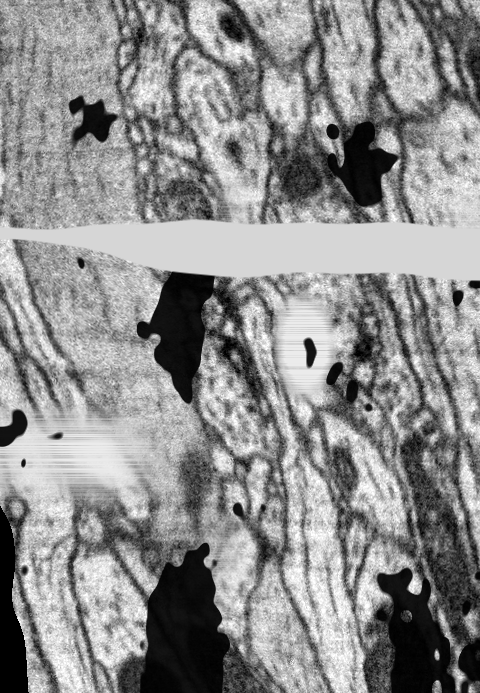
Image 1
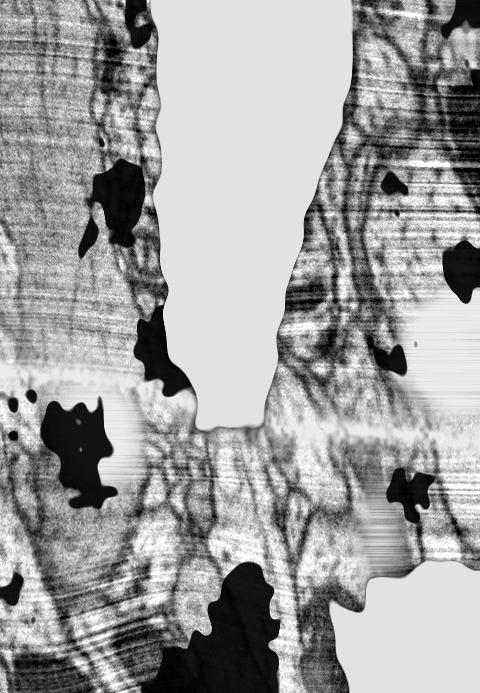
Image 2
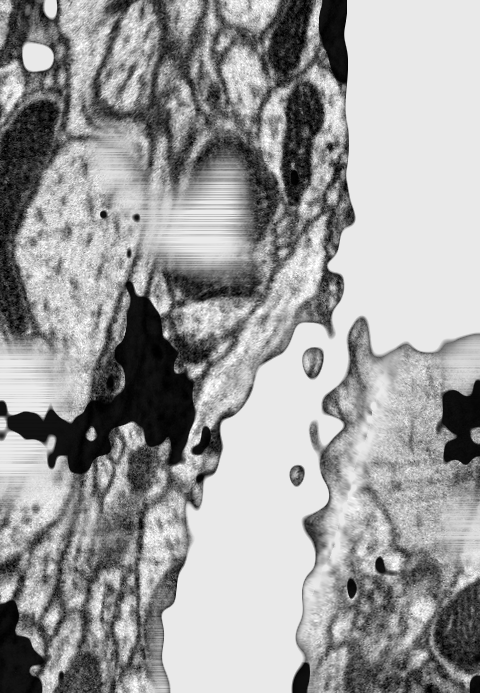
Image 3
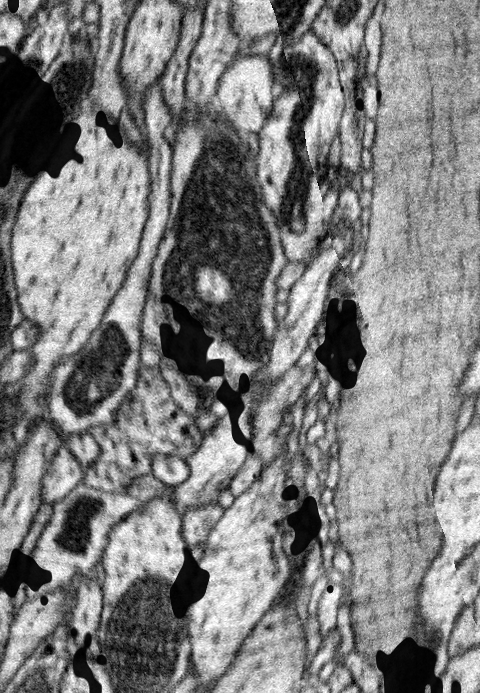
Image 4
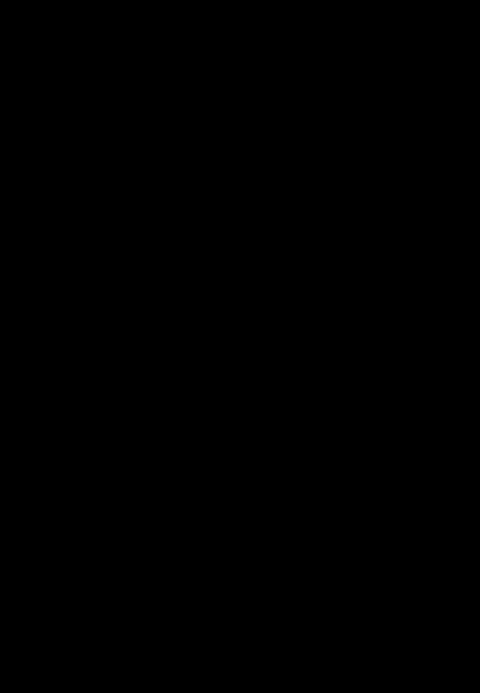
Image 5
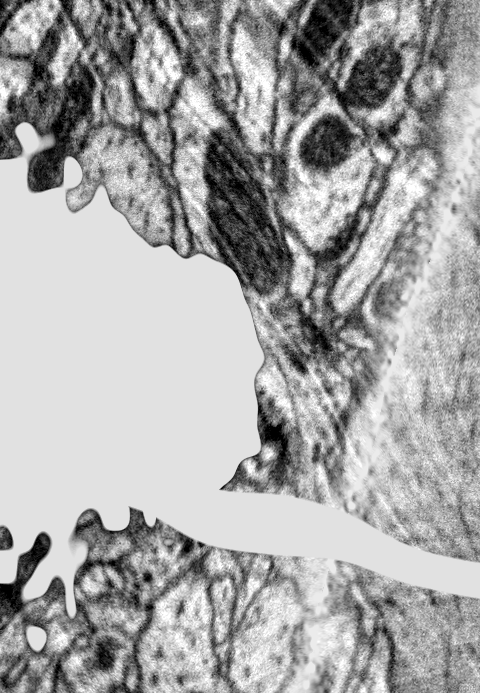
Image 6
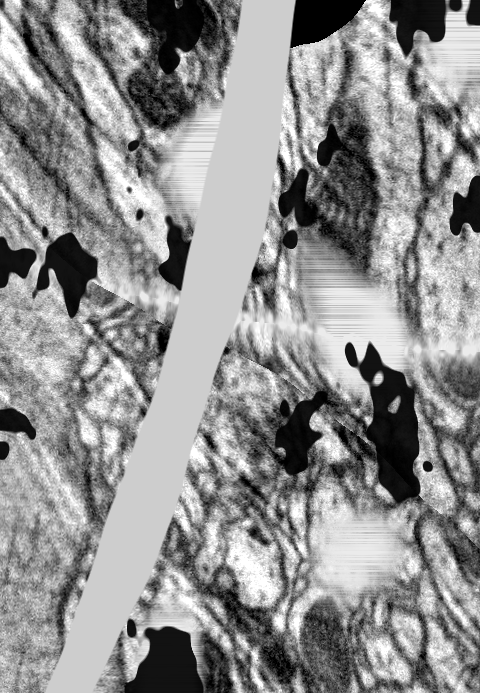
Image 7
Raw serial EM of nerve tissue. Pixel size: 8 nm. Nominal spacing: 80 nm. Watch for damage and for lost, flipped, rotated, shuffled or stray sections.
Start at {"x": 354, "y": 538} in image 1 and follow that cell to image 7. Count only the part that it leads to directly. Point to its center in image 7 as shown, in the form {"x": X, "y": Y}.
{"x": 297, "y": 499}

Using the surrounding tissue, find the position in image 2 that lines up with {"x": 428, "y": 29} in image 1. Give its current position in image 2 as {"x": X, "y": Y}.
{"x": 422, "y": 93}

